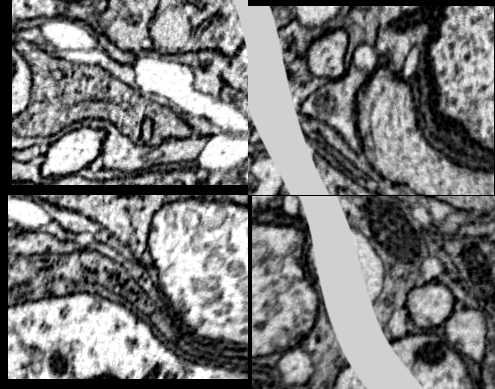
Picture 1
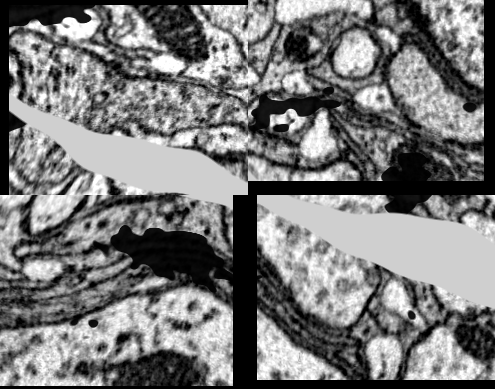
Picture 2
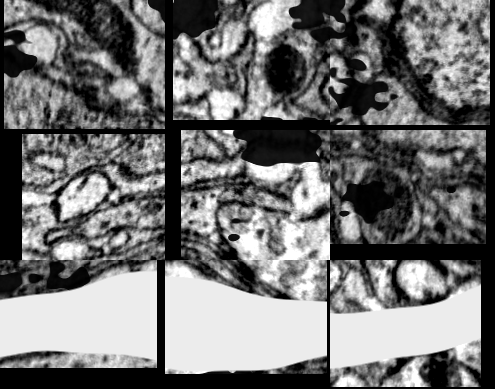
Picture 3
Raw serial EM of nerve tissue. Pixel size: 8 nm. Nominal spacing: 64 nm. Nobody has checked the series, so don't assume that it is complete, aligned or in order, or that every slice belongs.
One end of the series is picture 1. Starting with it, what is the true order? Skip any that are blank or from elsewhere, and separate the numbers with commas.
1, 3, 2

